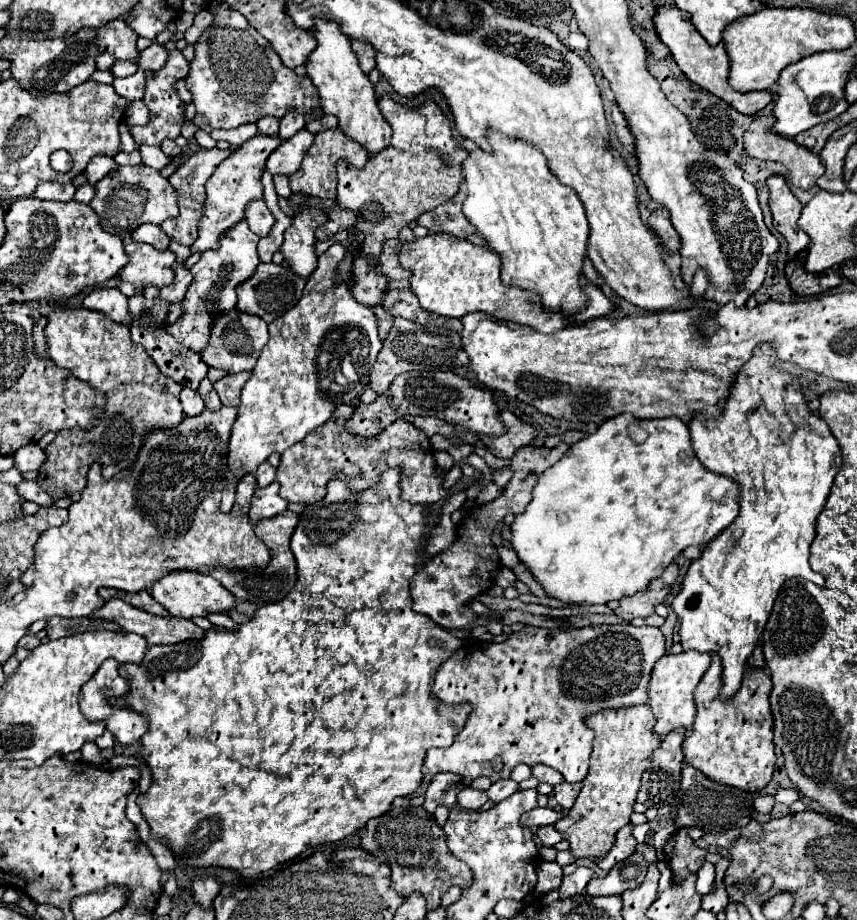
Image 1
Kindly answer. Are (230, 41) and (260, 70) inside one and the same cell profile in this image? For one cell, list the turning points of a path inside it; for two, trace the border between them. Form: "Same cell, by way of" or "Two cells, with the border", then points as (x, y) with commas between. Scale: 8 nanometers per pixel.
Same cell, by way of (246, 56)

